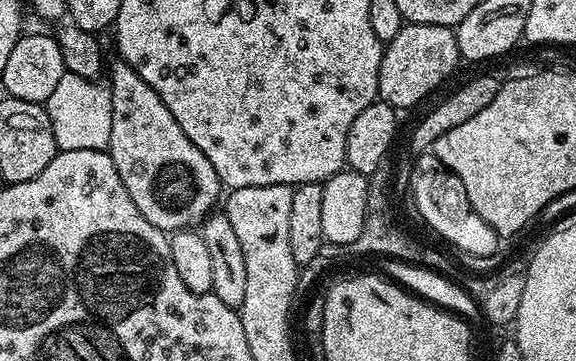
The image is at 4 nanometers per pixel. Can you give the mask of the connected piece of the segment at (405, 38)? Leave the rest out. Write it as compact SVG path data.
M405 24L384 46L379 63L377 95L398 111L417 105L428 93L433 93L457 69L462 60L456 32L447 25Z

